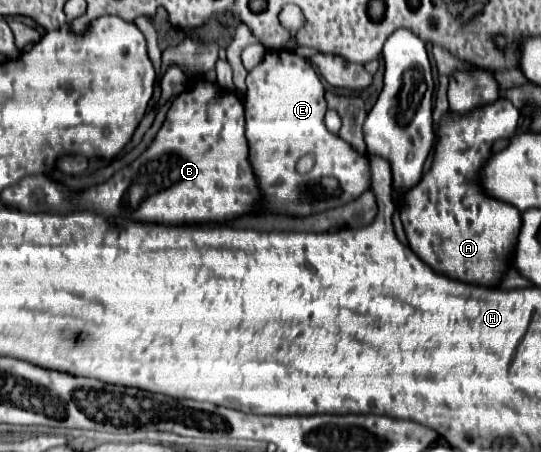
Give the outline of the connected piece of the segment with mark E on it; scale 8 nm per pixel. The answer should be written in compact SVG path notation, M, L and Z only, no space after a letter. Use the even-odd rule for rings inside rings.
M287 49L267 51L263 61L249 71L247 75L247 103L245 103L245 135L249 141L249 159L253 163L253 171L259 179L259 187L263 191L263 211L279 213L289 217L307 217L315 213L323 213L345 205L357 199L363 191L371 189L371 173L369 173L369 157L357 153L349 143L345 143L339 135L331 135L323 123L327 103L323 97L325 89L315 73L315 69L297 53ZM303 155L315 155L315 167L309 173L297 173L297 161Z

